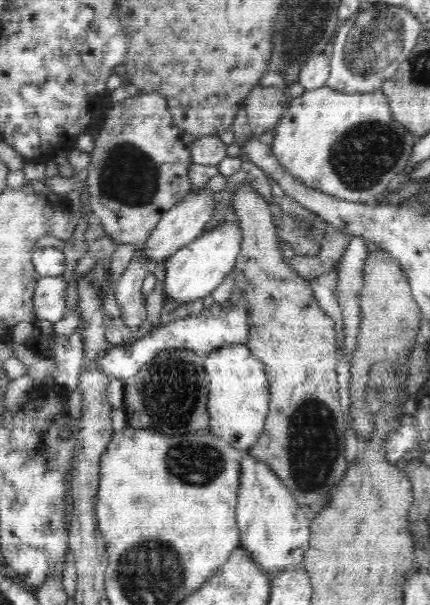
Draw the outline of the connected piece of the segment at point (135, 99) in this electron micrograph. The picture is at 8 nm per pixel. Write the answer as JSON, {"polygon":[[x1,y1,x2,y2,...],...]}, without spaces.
{"polygon":[[137,92,136,95,111,104,102,124,91,154,88,169,88,194,93,217,105,230,107,237,118,245,130,244,137,247,145,244,160,219,172,206,185,197,199,193,188,179,188,172,194,163,191,147,195,138,173,122,165,97,161,93]]}

